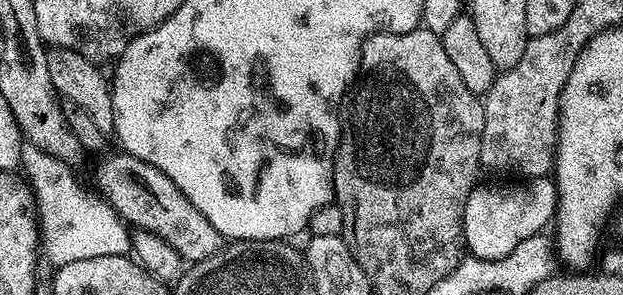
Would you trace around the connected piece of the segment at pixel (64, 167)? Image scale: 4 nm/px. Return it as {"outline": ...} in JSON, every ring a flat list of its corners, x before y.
{"outline":[[22,140,19,165,22,170,25,168,24,176,32,190,39,216,39,241,50,265,75,263,75,259,99,259,103,255,124,257,130,252,131,233,125,222,104,197,96,195,92,188,81,186,70,162,35,147,35,143]]}

